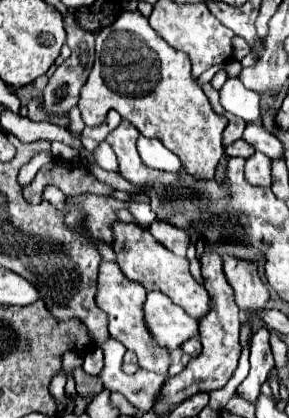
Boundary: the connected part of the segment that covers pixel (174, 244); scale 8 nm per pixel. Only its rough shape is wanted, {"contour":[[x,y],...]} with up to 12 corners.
{"contour":[[154,221],[150,233],[178,257],[186,257],[190,237],[166,221]]}

